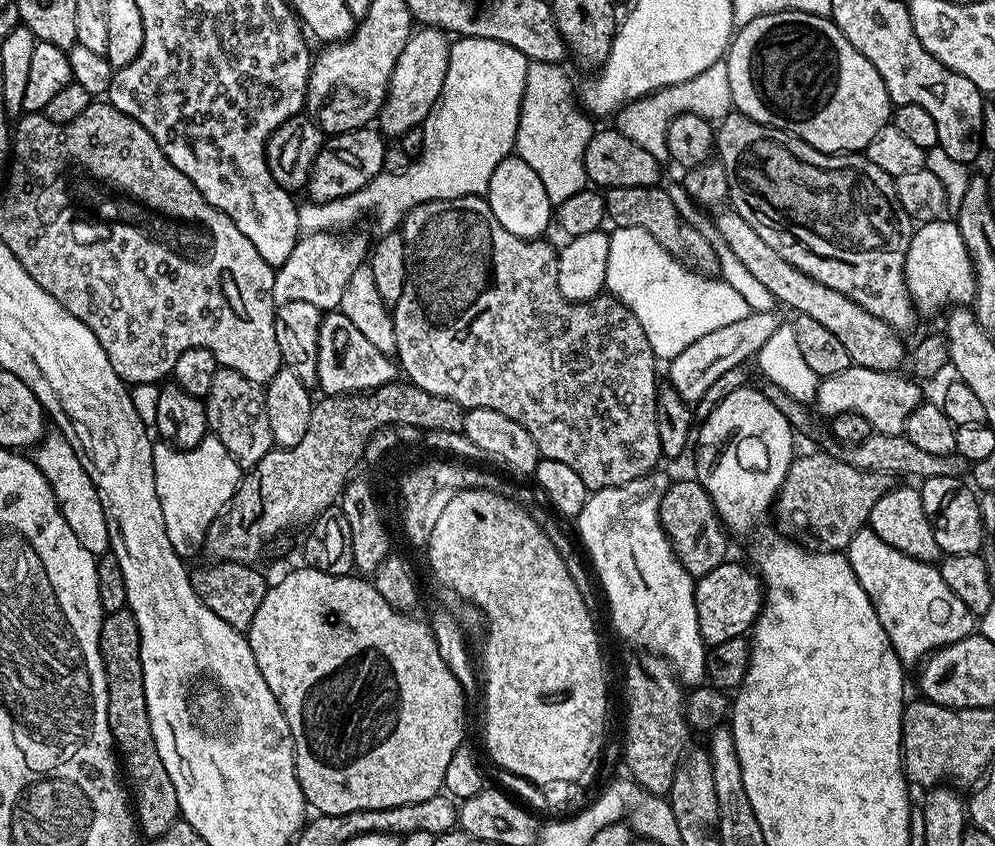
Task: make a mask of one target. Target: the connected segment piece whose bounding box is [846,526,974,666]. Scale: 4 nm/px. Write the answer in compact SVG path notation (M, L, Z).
M867 526L852 535L852 540L846 549L846 559L854 570L854 578L862 582L862 590L866 590L878 614L878 622L882 622L882 630L886 630L886 638L890 638L901 664L919 665L925 657L947 644L953 644L973 635L972 612L966 610L965 604L954 595L954 590L950 590L946 582L942 582L942 574L935 563L927 564L918 558L910 558L910 554L902 554L902 550L894 550L894 546L886 546L886 542L882 542L882 538L878 538L878 534L874 534Z

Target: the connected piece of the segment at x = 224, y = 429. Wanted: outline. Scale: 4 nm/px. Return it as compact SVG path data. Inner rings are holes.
M217 367L210 394L203 403L211 435L226 446L241 469L253 468L266 458L268 452L273 451L270 418L266 418L264 388L261 385L250 382L250 378L242 378L242 374L234 370Z

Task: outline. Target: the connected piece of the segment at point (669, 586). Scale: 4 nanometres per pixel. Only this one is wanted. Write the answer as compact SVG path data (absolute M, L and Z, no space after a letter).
M653 470L642 479L622 486L597 488L589 495L586 506L574 517L574 524L580 531L580 540L584 543L582 548L594 569L595 579L600 588L604 587L602 596L608 599L608 612L612 615L617 634L637 644L637 649L664 657L681 681L700 682L706 676L706 645L698 630L696 585L682 562L678 562L672 543L660 524L660 503L669 483L667 471Z

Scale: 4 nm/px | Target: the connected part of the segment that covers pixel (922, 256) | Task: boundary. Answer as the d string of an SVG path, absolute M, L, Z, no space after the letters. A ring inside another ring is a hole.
M955 219L926 222L913 231L909 249L906 250L904 280L917 313L924 315L925 312L932 316L935 312L943 313L949 306L971 305L976 297L976 275Z

